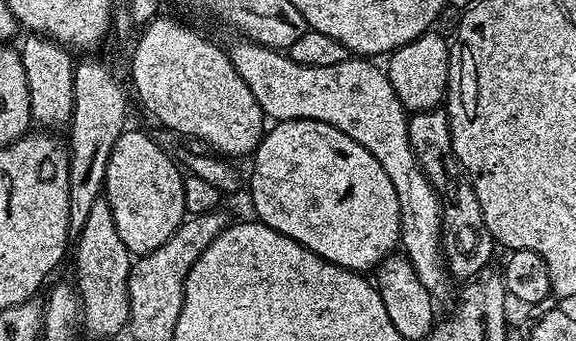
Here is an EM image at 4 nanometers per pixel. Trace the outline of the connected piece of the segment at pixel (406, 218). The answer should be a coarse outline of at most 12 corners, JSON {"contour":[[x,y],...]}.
{"contour":[[246,38],[229,55],[272,121],[325,122],[381,162],[399,244],[451,292],[443,209],[408,113],[367,58],[301,66]]}

